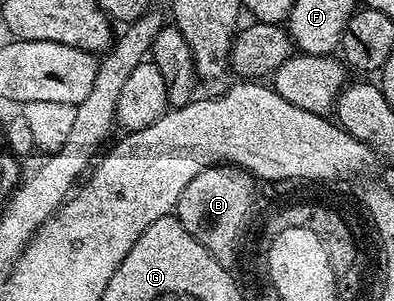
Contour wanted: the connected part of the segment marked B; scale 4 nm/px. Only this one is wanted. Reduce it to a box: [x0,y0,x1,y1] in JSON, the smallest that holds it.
[174,165,257,267]

